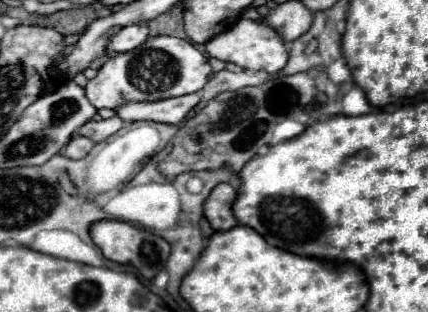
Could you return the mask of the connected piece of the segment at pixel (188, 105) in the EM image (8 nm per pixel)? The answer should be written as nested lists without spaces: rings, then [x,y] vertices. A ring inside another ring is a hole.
[[[191,93],[191,95],[171,97],[165,101],[127,101],[125,105],[119,105],[115,113],[125,123],[157,121],[157,123],[177,125],[199,103],[199,99],[201,99],[199,93]]]

